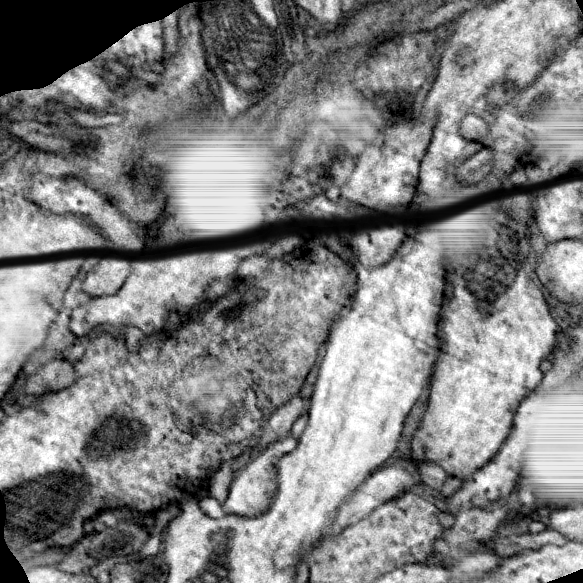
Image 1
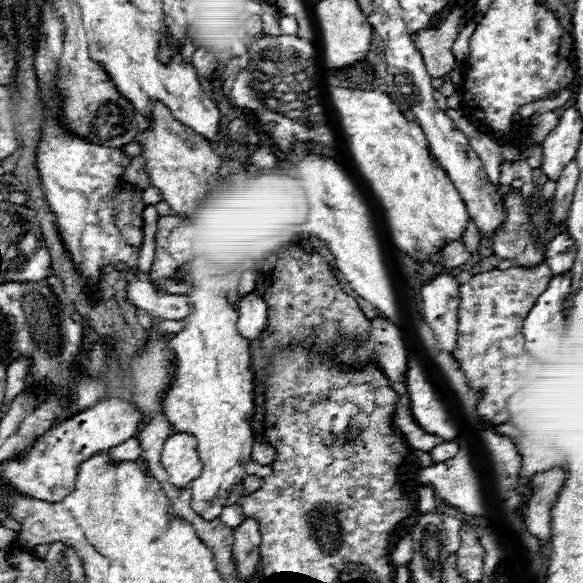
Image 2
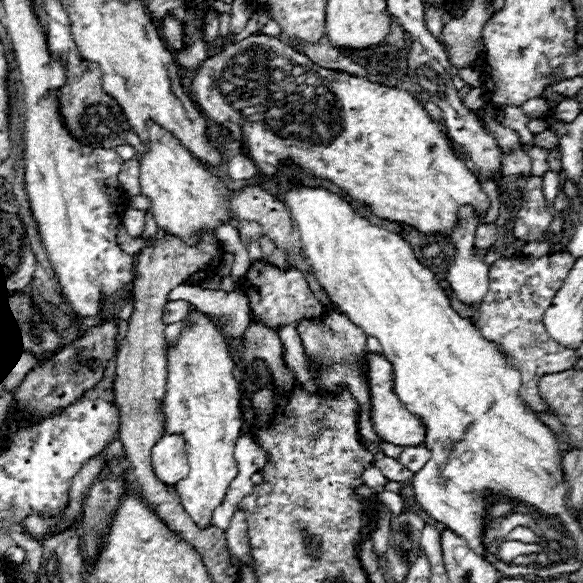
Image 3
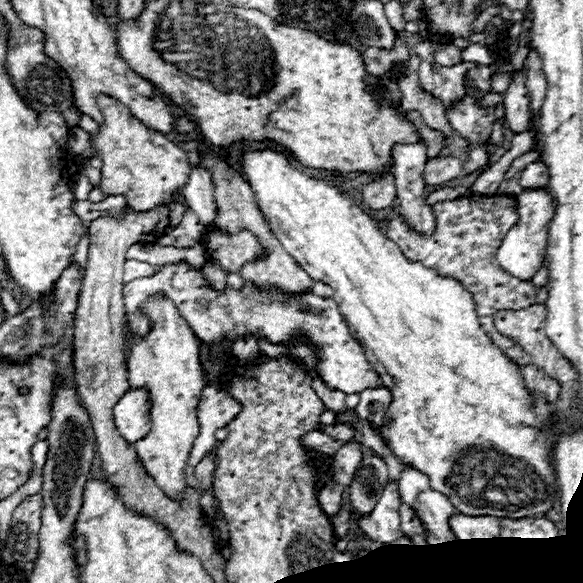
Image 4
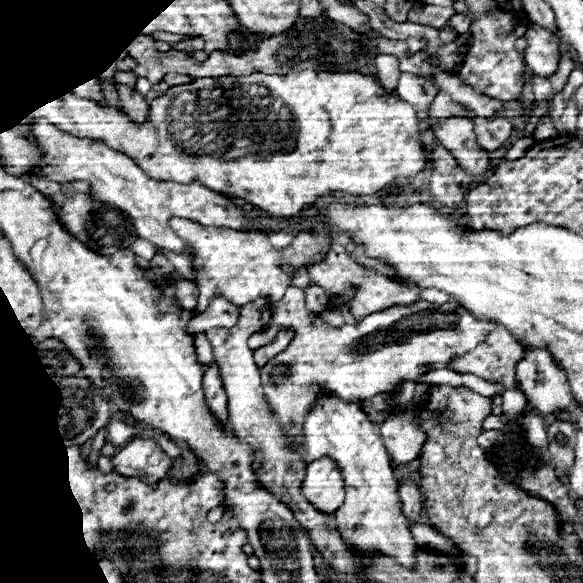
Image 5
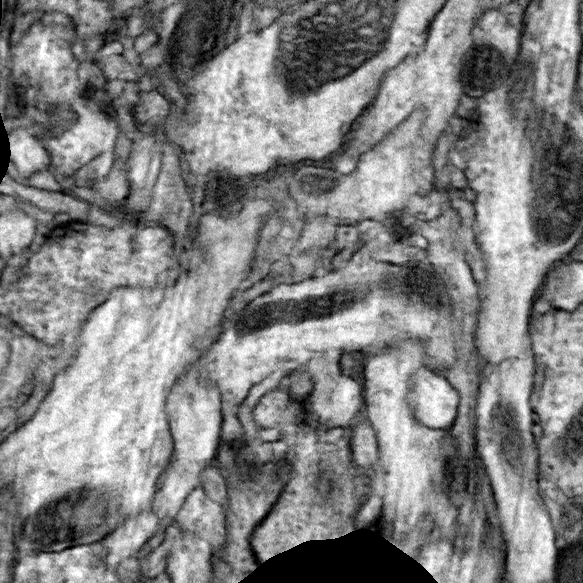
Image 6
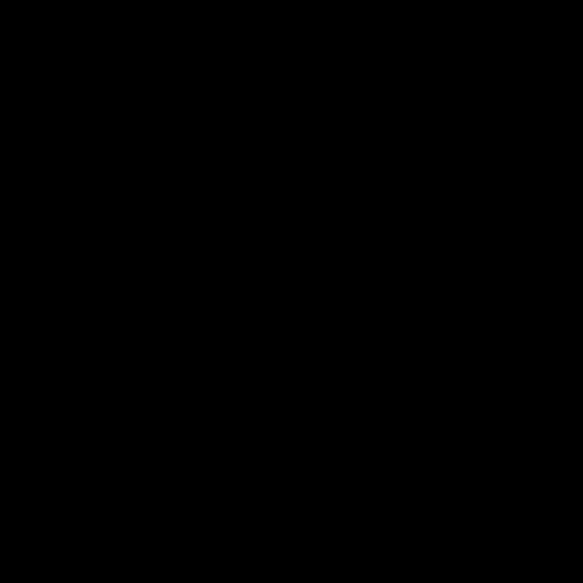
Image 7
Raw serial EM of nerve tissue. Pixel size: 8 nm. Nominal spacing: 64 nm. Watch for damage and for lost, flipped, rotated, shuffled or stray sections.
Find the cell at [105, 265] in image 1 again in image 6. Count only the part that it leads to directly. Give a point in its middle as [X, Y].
[433, 403]

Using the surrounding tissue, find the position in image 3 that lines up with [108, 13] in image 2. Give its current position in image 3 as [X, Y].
[93, 18]

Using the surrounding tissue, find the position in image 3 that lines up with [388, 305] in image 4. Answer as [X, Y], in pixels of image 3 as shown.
[433, 358]

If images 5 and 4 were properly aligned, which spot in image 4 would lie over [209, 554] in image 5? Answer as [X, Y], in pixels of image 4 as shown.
[2, 421]

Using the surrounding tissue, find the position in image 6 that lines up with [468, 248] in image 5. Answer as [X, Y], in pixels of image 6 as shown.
[190, 276]

